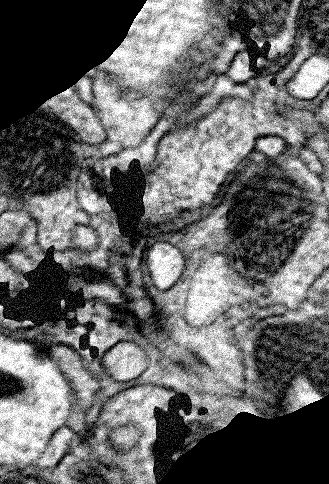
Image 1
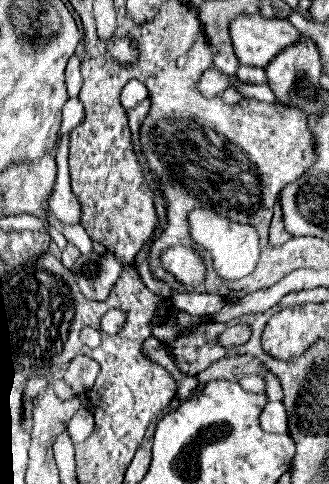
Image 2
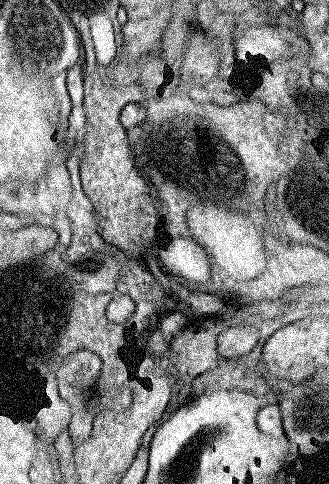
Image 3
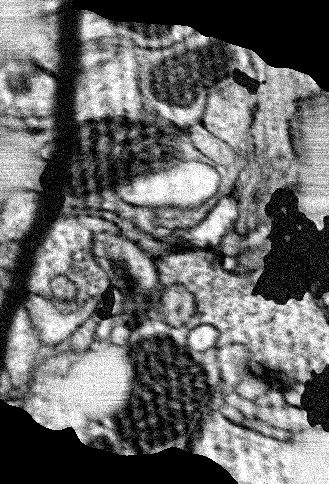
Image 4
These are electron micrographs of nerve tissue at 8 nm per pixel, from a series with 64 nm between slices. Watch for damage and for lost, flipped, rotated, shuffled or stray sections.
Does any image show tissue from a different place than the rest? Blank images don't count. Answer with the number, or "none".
none

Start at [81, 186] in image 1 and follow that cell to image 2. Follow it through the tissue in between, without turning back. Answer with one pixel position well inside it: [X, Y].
[93, 278]

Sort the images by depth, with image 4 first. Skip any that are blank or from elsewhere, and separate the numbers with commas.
4, 2, 3, 1

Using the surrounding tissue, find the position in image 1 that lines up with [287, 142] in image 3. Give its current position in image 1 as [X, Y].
[316, 304]

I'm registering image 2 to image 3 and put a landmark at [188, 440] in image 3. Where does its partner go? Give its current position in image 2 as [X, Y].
[189, 436]

